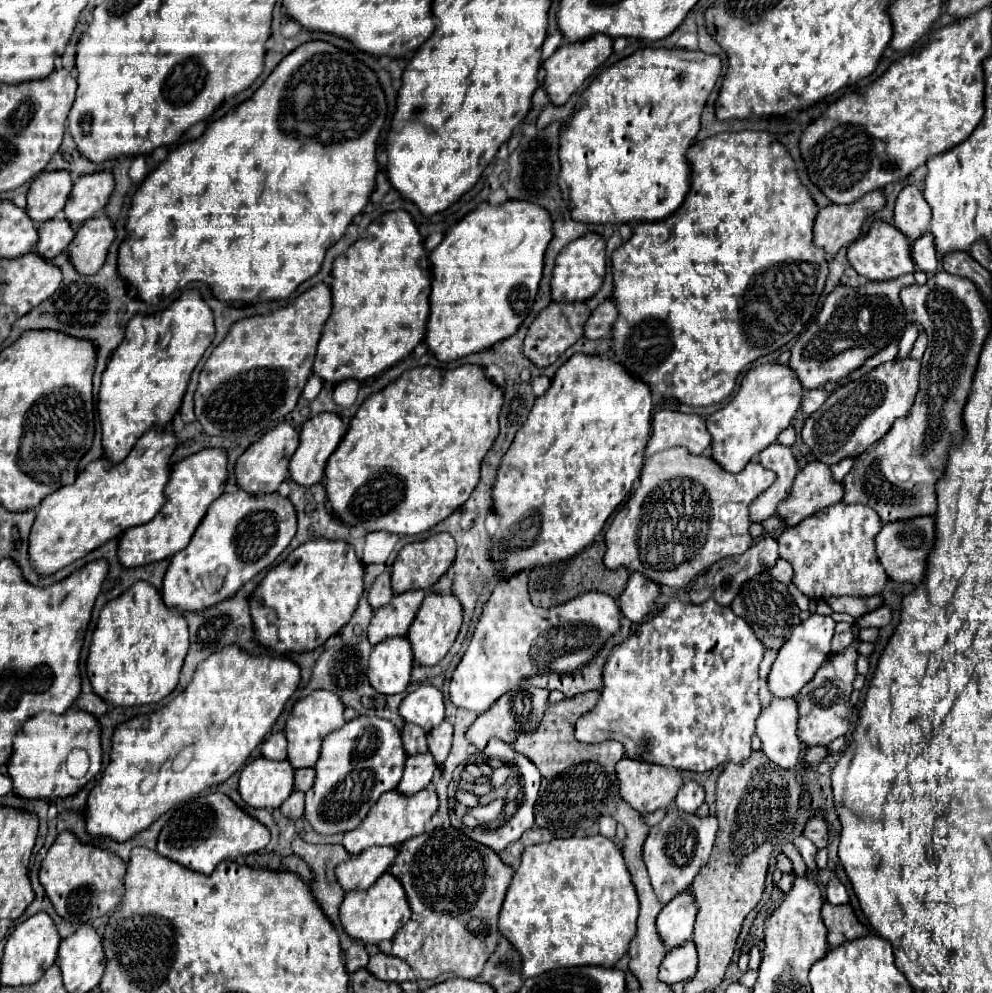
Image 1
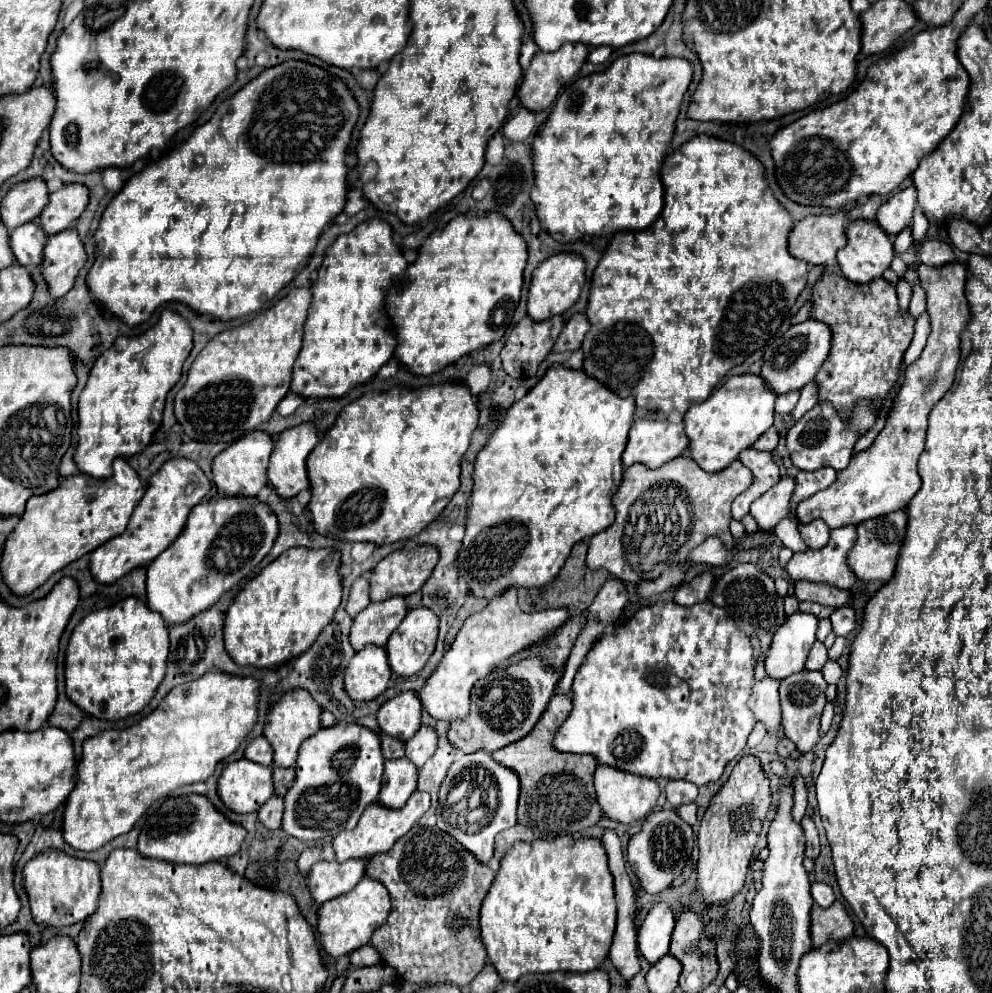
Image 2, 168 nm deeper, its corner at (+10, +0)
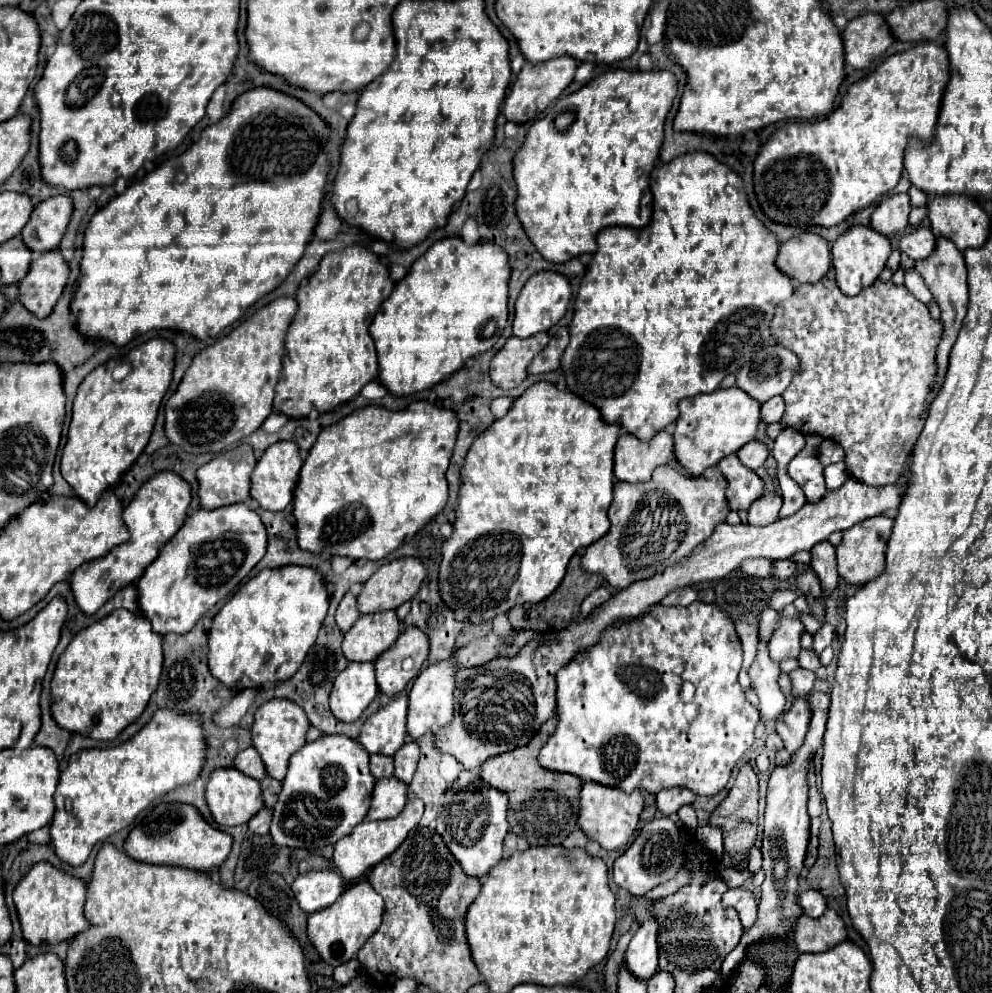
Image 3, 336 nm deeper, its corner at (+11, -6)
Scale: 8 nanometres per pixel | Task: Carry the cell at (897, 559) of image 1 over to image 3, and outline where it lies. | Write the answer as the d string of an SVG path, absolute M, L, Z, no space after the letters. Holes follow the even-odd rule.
M874 516L866 518L866 522L852 526L850 530L842 532L842 542L836 546L836 558L838 558L838 574L848 584L866 584L874 578L878 578L884 572L884 552L886 542L892 534L894 518L892 516Z

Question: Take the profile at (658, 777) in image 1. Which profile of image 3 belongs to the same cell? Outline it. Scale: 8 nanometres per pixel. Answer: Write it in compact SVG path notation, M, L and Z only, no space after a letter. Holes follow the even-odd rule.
M584 782L580 794L580 812L578 812L578 826L588 834L588 838L596 840L604 850L616 850L628 842L640 814L644 810L644 794L642 790L624 792L620 788L604 786L598 782Z

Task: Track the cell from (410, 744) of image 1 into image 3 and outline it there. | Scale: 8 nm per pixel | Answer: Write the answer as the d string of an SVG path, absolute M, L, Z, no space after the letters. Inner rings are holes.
M372 754L370 756L370 770L374 778L388 778L394 774L394 758L384 754Z

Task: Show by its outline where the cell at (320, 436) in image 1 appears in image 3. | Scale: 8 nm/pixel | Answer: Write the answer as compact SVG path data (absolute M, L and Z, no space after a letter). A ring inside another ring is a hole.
M284 440L284 442L276 442L272 444L264 456L258 462L258 468L254 468L252 474L252 488L250 494L252 498L258 500L258 504L266 510L272 512L282 512L292 504L294 498L294 488L298 484L298 472L302 468L302 456L300 456L300 448L296 442L292 440Z

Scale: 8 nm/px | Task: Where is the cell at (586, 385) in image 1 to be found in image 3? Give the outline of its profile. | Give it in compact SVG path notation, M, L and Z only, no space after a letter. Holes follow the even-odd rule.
M542 380L516 398L510 412L474 440L462 466L454 534L442 546L440 564L440 594L456 618L484 622L518 604L542 602L562 582L572 554L608 532L614 446L620 430L622 426L606 422L594 404Z

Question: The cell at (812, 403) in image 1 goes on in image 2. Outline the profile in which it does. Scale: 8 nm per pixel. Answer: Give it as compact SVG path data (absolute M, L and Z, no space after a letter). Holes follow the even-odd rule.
M787 392L787 394L779 394L775 400L775 412L777 414L789 414L795 404L799 400L799 392Z

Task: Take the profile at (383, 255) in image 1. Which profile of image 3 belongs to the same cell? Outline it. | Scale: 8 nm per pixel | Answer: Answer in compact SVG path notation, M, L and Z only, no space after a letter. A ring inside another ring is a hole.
M354 244L322 258L318 270L300 284L296 294L298 314L286 334L284 368L274 398L276 410L288 418L308 416L312 406L326 412L326 408L336 408L358 396L366 382L378 378L378 358L368 326L392 290L390 270L366 246Z

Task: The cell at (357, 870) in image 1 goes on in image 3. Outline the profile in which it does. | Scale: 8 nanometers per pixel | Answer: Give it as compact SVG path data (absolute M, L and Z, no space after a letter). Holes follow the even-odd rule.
M310 870L292 882L292 892L306 914L328 908L344 888L346 882L336 870Z

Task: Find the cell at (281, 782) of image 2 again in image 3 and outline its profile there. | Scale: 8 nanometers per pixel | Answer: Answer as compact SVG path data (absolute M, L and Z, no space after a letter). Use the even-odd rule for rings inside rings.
M266 776L262 780L262 794L264 794L264 804L268 808L274 808L274 804L278 802L278 794L282 790L282 782L272 778L272 776Z

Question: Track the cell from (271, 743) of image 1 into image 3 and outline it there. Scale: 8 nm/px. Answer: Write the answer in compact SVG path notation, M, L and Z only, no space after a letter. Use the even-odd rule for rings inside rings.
M246 748L242 750L236 760L234 760L234 766L240 770L240 772L246 772L246 776L252 776L256 780L262 780L266 776L266 766L260 758L260 754L254 750L254 748Z

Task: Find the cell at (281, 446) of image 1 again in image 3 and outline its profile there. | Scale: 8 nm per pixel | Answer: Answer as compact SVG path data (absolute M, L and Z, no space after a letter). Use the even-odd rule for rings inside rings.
M244 442L212 458L208 464L200 466L196 476L198 476L198 496L200 496L202 508L214 510L214 508L236 504L236 502L246 502L250 498L250 476L256 464L258 464L258 458L254 456L254 448Z

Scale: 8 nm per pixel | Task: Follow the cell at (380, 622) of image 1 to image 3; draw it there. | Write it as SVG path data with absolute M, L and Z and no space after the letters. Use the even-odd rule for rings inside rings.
M394 610L364 614L344 634L342 652L348 662L370 662L388 650L400 634L400 622Z

